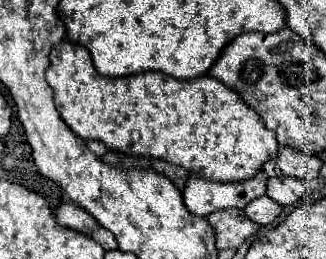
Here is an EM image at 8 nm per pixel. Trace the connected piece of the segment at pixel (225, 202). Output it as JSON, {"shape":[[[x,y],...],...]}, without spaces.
{"shape":[[[259,171],[253,179],[237,183],[215,183],[193,173],[183,189],[183,203],[199,217],[207,217],[219,209],[245,209],[247,203],[265,195],[265,181],[267,175],[263,171]]]}

